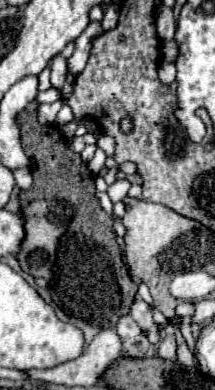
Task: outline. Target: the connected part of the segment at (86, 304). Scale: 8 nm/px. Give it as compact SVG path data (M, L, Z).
M34 99L20 115L20 133L22 147L26 155L36 159L34 187L22 191L24 201L44 199L44 193L58 193L60 199L70 201L74 207L74 221L62 237L62 253L58 253L58 265L54 267L52 279L52 299L62 305L62 309L74 317L82 317L96 327L116 327L118 319L130 313L130 305L136 299L138 285L130 279L128 267L122 261L122 251L116 243L114 221L104 213L96 199L96 175L88 171L80 155L72 153L66 147L66 137L58 131L56 125L42 125L36 119L38 101Z

